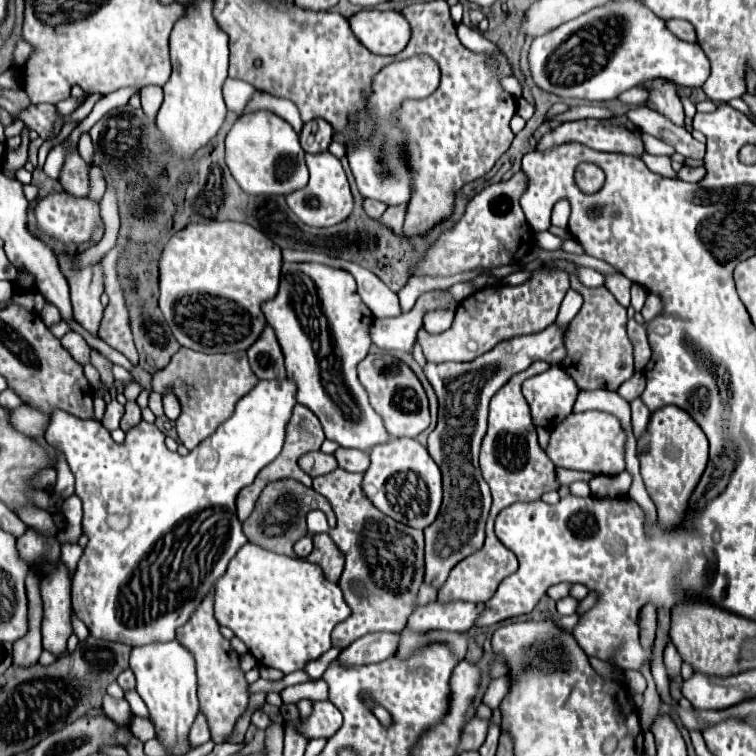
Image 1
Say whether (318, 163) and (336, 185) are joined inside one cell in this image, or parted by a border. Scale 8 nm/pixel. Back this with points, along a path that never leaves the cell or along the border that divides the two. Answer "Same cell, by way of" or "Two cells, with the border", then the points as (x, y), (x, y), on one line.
Same cell, by way of (332, 170)

